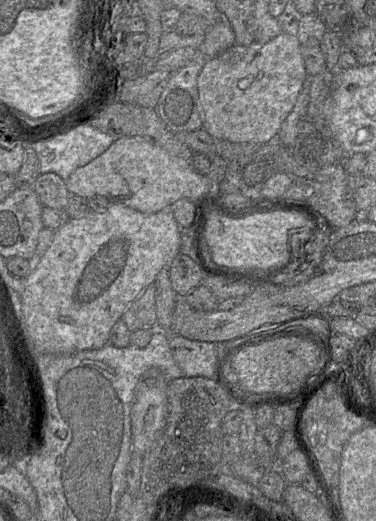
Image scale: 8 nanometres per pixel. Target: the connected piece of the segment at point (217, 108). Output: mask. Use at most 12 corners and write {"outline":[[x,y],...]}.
{"outline":[[297,36],[234,44],[197,77],[215,140],[276,138],[308,76]]}

